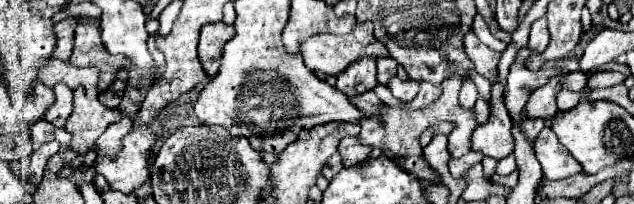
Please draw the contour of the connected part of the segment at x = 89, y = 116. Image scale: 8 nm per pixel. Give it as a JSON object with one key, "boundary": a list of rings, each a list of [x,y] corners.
{"boundary":[[[76,88],[74,90],[74,112],[72,112],[72,118],[68,118],[66,122],[66,130],[74,136],[70,148],[76,150],[80,156],[72,164],[68,164],[60,172],[60,176],[70,176],[76,168],[80,168],[86,152],[94,146],[96,138],[120,118],[122,118],[120,110],[102,106],[98,100],[88,100],[84,94],[84,88]]]}

